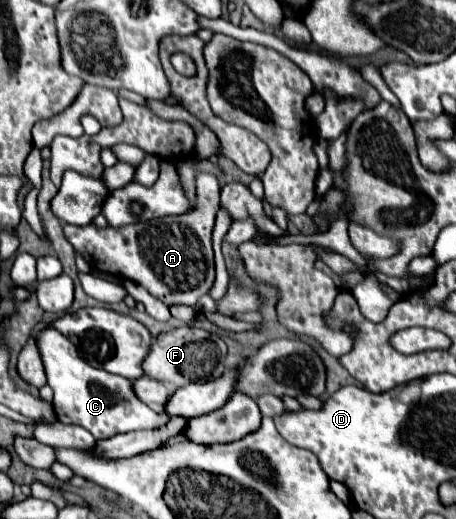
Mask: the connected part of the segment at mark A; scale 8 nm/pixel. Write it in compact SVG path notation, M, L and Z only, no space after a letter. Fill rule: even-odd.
M197 172L195 174L197 184L197 206L193 212L181 214L181 216L165 216L161 220L149 220L149 222L137 222L123 228L97 228L95 224L89 224L85 228L77 226L63 226L65 238L71 242L71 246L89 262L89 266L97 272L111 272L119 278L129 278L143 288L147 288L149 294L159 298L163 304L191 304L197 302L203 294L207 294L215 282L215 264L213 264L213 248L211 248L211 232L215 224L215 214L219 210L219 184L213 174Z

